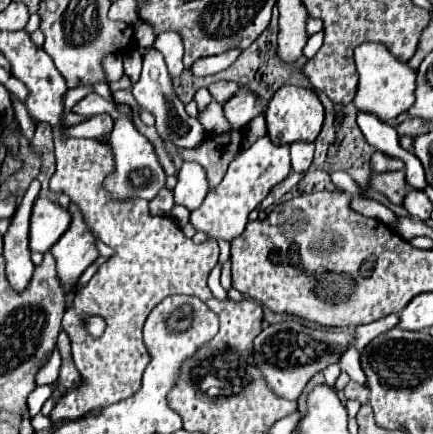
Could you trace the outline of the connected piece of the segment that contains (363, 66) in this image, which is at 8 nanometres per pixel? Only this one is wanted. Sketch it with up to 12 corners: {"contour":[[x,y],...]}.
{"contour":[[383,44],[355,50],[359,112],[407,112],[415,70]]}

